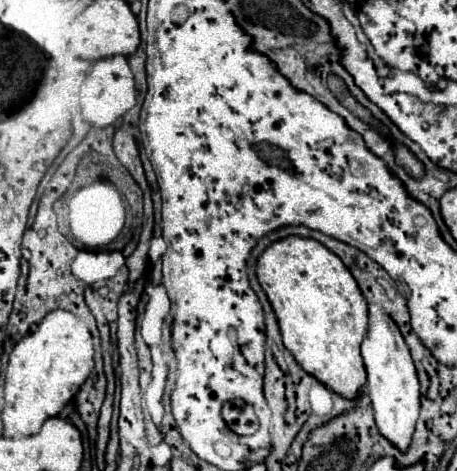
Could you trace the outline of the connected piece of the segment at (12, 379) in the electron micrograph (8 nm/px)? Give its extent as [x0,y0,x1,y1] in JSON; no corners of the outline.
[3,310,93,438]

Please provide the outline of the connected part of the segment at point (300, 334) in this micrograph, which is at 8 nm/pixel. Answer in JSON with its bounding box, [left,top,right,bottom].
[257,236,367,400]

